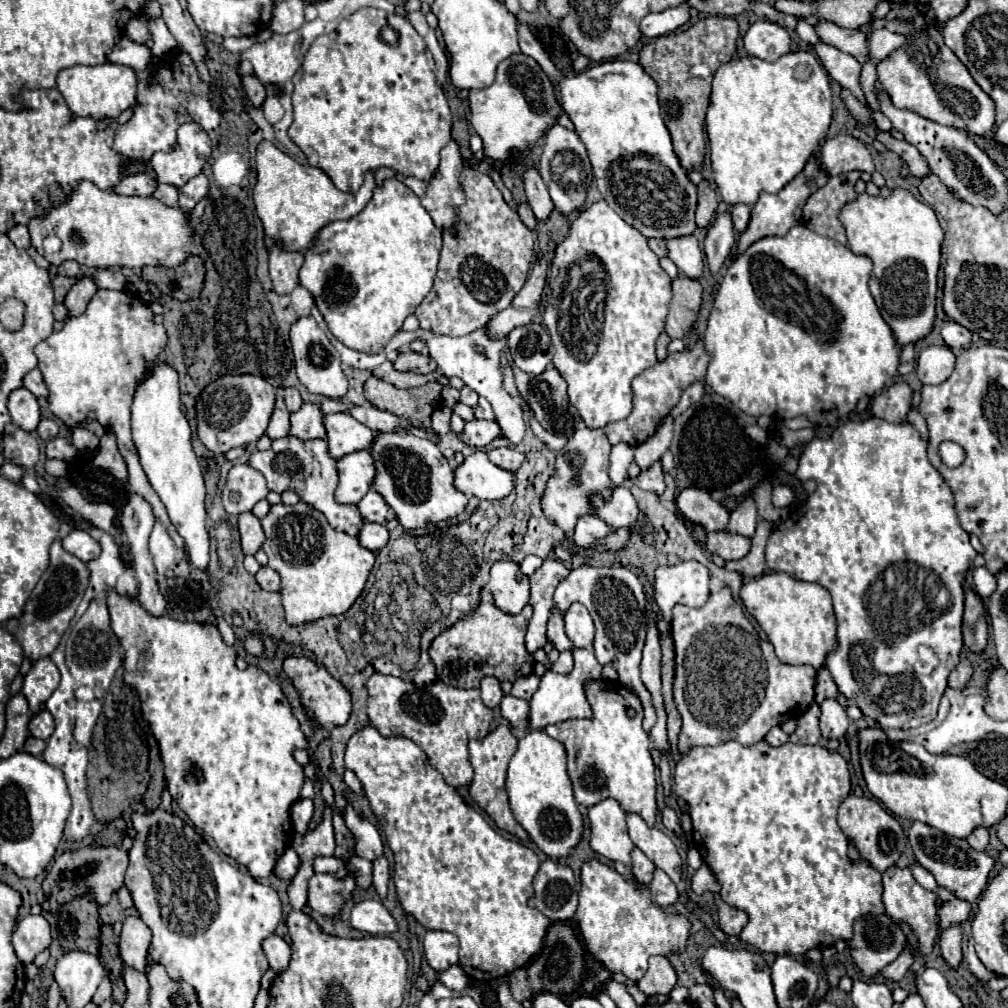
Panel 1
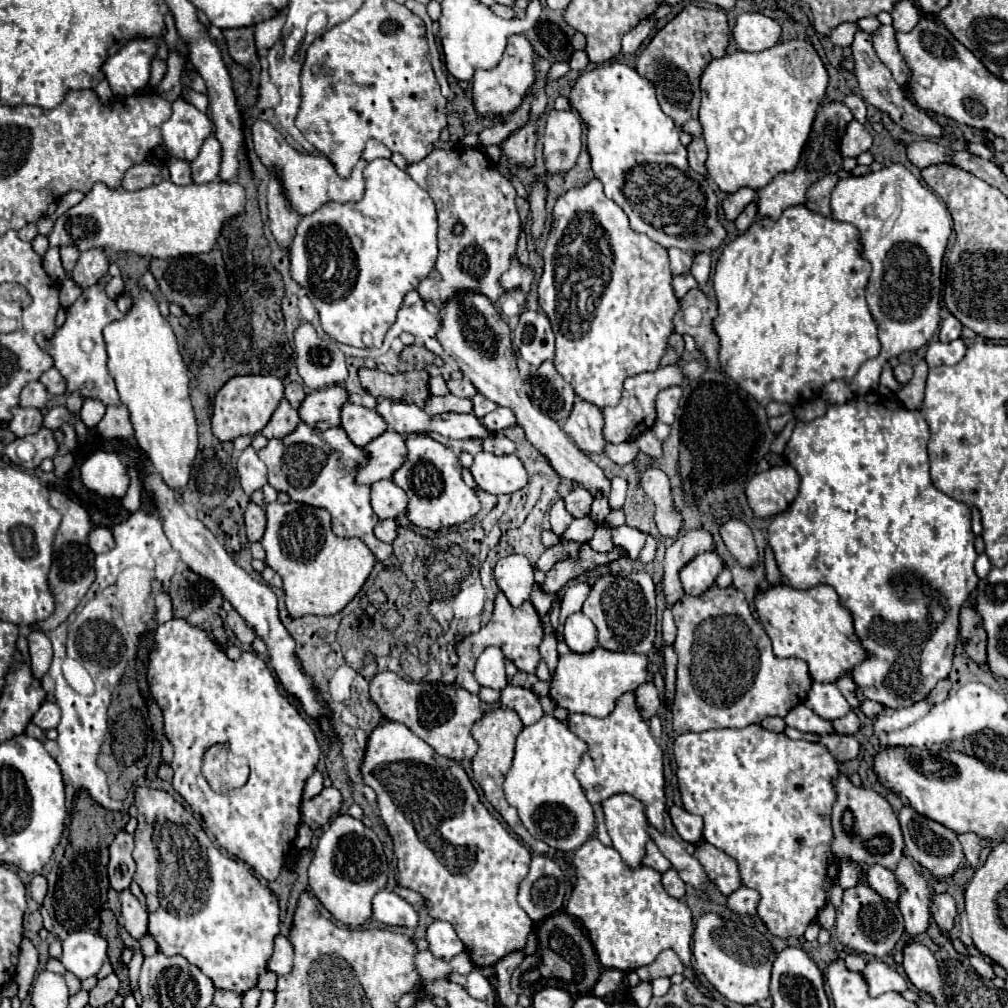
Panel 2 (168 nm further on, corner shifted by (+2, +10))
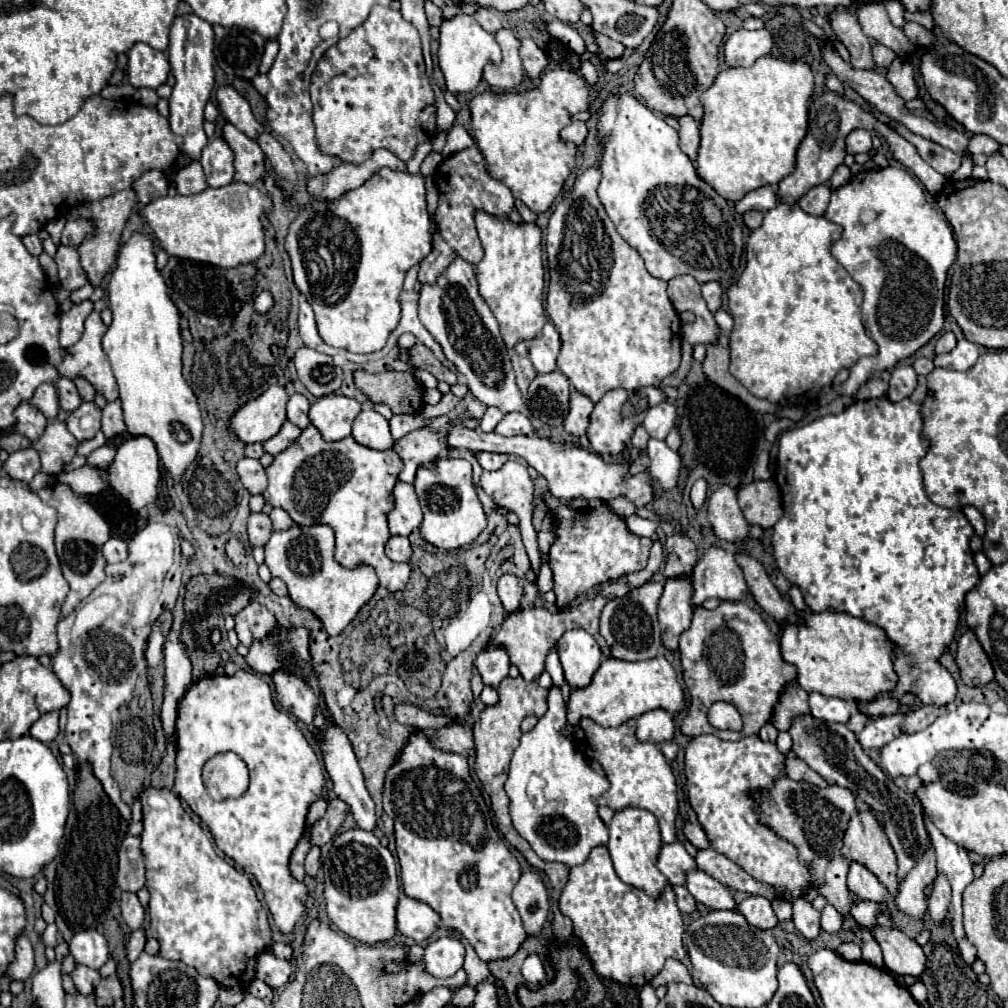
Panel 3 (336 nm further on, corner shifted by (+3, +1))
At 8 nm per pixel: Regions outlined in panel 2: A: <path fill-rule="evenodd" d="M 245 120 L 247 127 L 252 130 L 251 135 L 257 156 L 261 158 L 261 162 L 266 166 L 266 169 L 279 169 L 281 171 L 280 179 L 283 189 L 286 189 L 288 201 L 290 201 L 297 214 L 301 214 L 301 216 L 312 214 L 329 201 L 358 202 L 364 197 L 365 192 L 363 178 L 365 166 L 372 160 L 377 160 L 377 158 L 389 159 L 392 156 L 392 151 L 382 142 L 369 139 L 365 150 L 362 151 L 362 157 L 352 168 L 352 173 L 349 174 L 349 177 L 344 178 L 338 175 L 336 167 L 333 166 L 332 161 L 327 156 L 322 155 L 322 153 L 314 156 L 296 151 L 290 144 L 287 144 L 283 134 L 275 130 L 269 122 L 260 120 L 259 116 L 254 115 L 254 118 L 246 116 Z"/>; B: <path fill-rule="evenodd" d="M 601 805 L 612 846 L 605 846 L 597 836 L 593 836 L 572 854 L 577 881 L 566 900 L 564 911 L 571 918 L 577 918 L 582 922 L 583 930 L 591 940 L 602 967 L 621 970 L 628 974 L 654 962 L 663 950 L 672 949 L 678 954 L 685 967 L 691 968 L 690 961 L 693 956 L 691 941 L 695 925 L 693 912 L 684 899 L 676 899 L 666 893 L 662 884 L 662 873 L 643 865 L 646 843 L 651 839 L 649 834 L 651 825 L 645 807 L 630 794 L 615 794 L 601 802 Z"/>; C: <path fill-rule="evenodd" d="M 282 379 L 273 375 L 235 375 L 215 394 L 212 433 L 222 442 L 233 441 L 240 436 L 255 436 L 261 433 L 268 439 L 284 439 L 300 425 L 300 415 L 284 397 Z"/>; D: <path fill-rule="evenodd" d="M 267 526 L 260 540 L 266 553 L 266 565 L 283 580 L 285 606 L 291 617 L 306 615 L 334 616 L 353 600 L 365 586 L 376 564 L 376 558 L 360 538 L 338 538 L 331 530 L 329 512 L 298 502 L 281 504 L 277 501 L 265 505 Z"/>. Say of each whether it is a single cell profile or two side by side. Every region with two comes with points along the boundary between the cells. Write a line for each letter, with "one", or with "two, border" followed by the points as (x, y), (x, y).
A: one
B: two, border (612, 845), (621, 859), (630, 867), (636, 868), (643, 865)
C: two, border (282, 397), (271, 415), (261, 432)
D: one

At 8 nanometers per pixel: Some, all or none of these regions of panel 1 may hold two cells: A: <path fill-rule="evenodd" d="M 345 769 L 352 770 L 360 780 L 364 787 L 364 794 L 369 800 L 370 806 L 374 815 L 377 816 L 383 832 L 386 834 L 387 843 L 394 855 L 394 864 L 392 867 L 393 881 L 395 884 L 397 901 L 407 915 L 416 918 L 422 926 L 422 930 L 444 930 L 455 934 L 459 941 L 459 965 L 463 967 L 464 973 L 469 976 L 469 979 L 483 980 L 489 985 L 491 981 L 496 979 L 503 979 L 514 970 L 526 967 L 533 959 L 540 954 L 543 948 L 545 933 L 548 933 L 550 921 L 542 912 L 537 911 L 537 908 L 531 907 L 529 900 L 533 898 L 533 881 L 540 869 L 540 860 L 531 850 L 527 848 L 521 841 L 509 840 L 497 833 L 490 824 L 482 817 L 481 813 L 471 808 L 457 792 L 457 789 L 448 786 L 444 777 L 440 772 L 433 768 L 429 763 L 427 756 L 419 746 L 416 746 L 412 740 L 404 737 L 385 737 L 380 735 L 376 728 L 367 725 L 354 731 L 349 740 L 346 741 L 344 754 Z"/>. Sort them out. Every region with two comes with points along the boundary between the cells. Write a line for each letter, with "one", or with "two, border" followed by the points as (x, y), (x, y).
A: one

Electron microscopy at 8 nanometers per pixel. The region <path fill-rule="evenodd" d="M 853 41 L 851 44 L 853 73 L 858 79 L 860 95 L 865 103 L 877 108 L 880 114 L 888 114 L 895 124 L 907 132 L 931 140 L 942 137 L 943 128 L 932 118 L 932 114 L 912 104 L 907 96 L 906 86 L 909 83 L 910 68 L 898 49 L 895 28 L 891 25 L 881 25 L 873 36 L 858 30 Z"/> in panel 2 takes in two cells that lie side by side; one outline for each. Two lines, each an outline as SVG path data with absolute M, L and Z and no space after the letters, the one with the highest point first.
M881 25L873 34L873 46L878 58L892 71L894 80L899 86L906 87L909 83L910 68L898 49L895 28L891 25Z
M858 30L853 41L851 44L851 58L853 58L854 62L853 73L858 79L860 95L865 103L877 108L880 114L888 114L895 124L898 124L907 132L920 137L930 138L931 140L942 137L943 128L932 118L932 114L919 109L917 105L911 103L906 93L906 87L899 86L894 77L892 77L892 71L878 58L873 46L873 36Z

